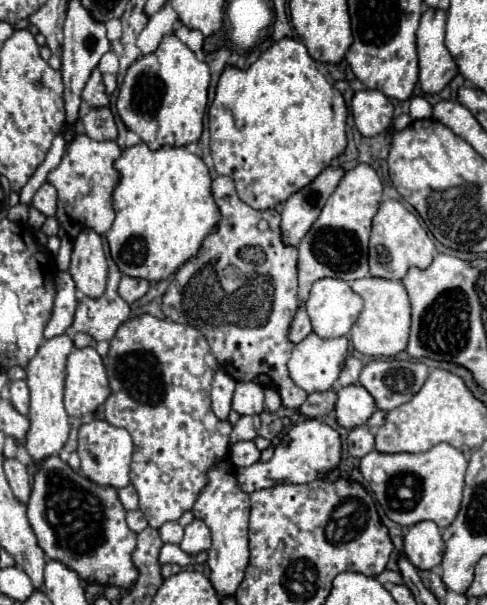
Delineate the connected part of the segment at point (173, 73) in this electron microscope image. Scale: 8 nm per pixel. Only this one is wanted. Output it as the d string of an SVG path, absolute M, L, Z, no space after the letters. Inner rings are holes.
M168 34L156 52L136 60L118 90L116 108L124 126L140 136L152 150L162 146L196 144L202 136L208 104L210 70L174 34Z

